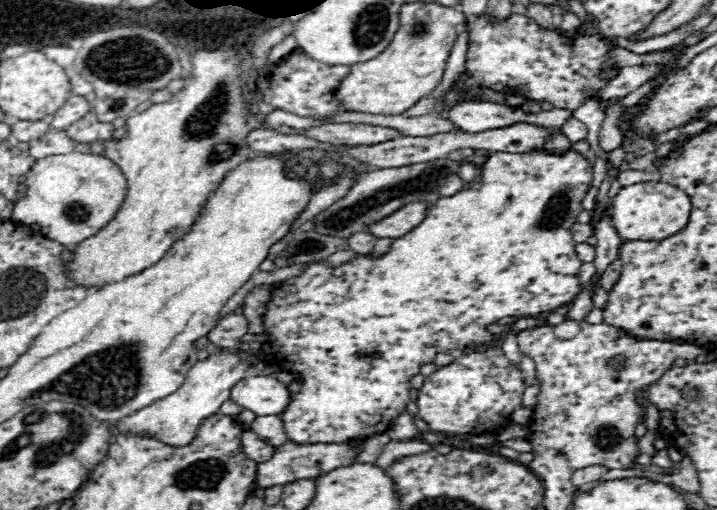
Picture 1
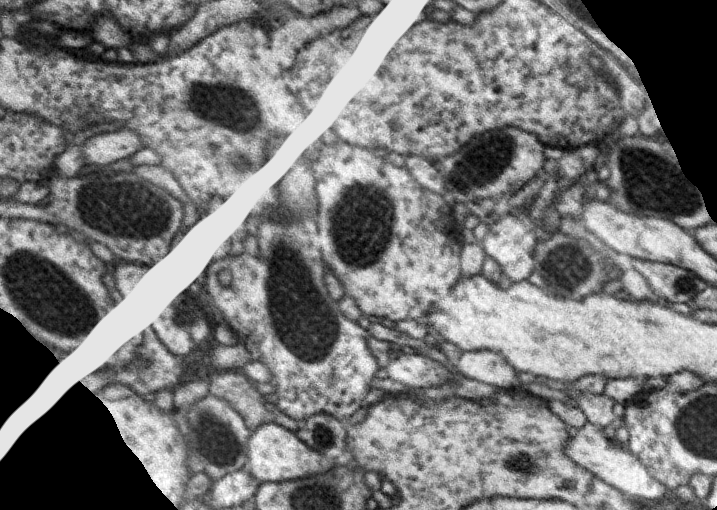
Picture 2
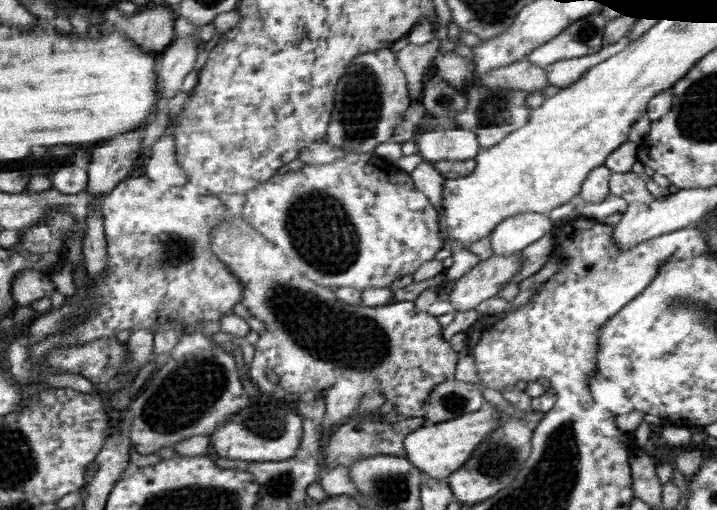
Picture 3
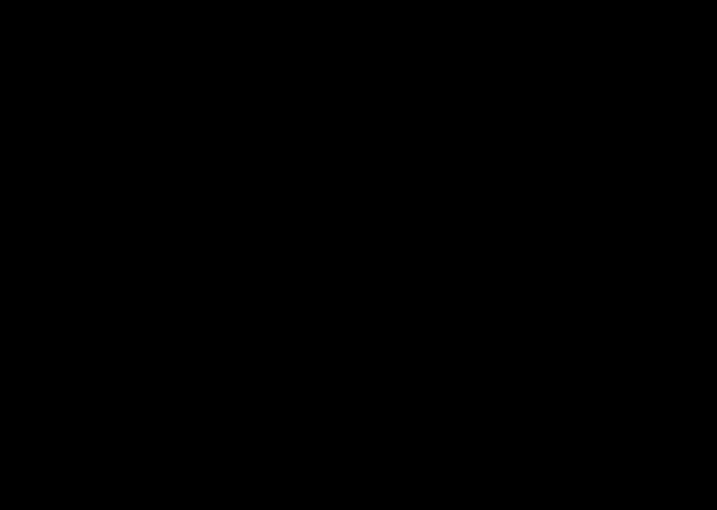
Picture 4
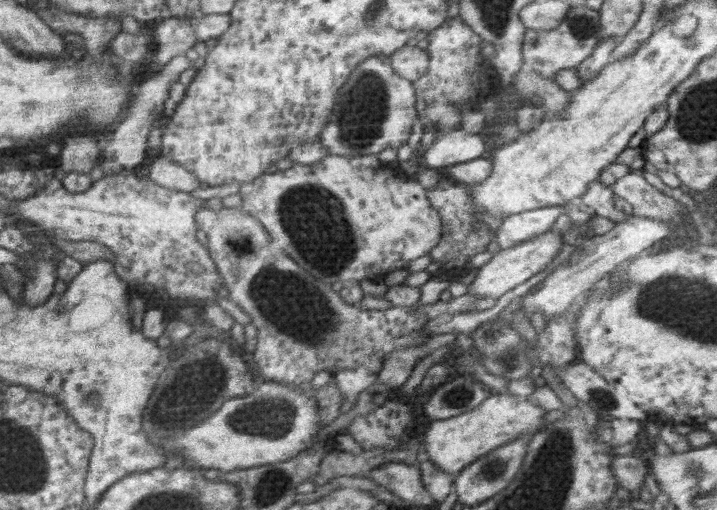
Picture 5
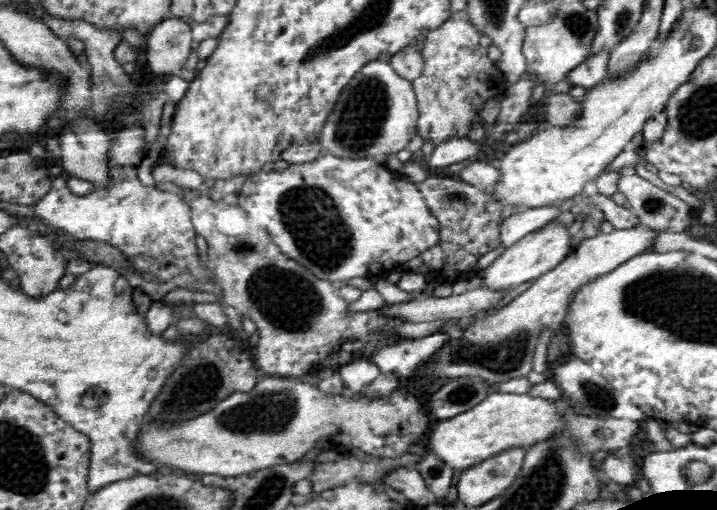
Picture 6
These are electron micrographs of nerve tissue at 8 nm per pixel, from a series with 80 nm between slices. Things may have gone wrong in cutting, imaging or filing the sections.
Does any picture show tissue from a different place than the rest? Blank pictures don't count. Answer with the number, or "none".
1

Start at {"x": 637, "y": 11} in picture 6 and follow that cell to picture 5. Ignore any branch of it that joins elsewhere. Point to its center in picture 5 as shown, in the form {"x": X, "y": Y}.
{"x": 620, "y": 12}

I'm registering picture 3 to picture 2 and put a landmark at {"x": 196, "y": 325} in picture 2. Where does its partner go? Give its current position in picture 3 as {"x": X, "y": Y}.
{"x": 283, "y": 425}

